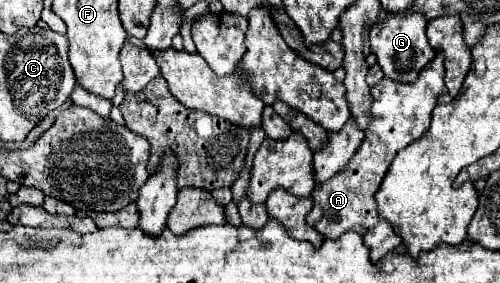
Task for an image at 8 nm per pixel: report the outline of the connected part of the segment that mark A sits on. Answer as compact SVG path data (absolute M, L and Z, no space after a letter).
M435 56L433 64L421 72L421 76L413 84L397 84L395 80L381 80L371 88L373 106L371 106L371 122L365 130L365 140L349 160L347 168L343 168L333 180L325 184L317 184L313 190L313 210L307 214L307 224L321 232L325 238L339 238L343 232L359 232L363 236L365 246L371 250L371 260L381 260L387 252L395 250L401 244L401 236L395 234L391 224L379 216L375 192L379 184L397 156L401 148L415 142L431 124L431 112L437 106L437 98L445 92L443 84L445 68L441 56Z

